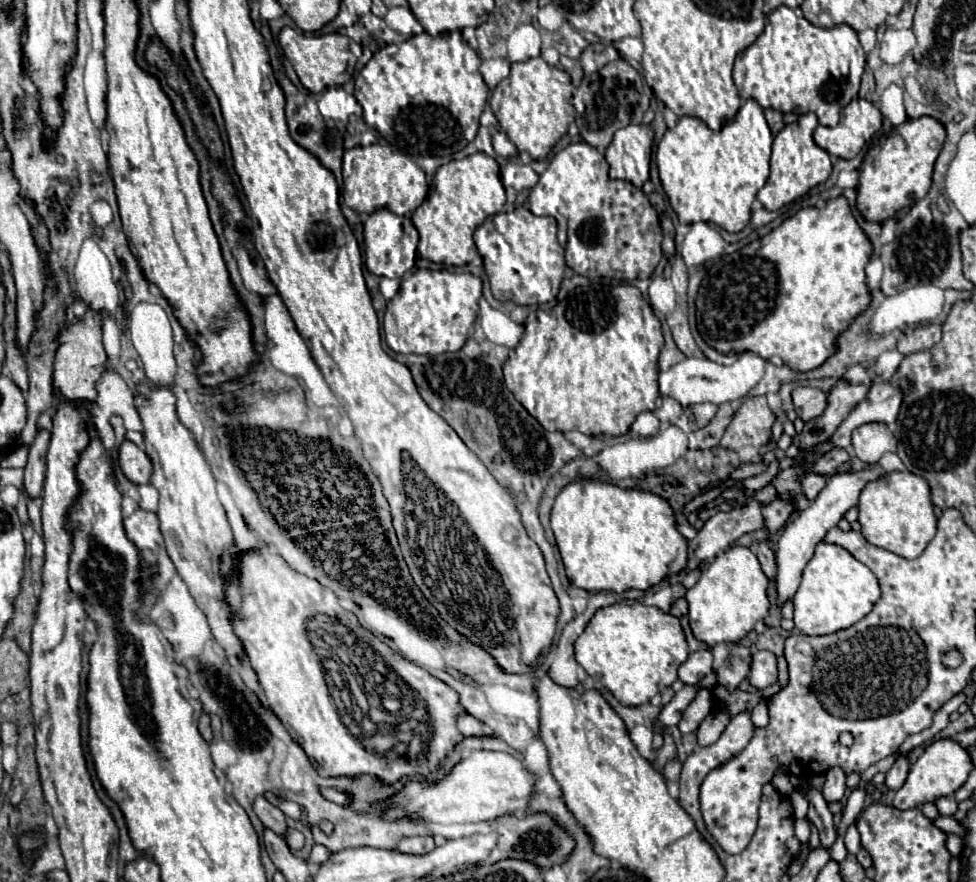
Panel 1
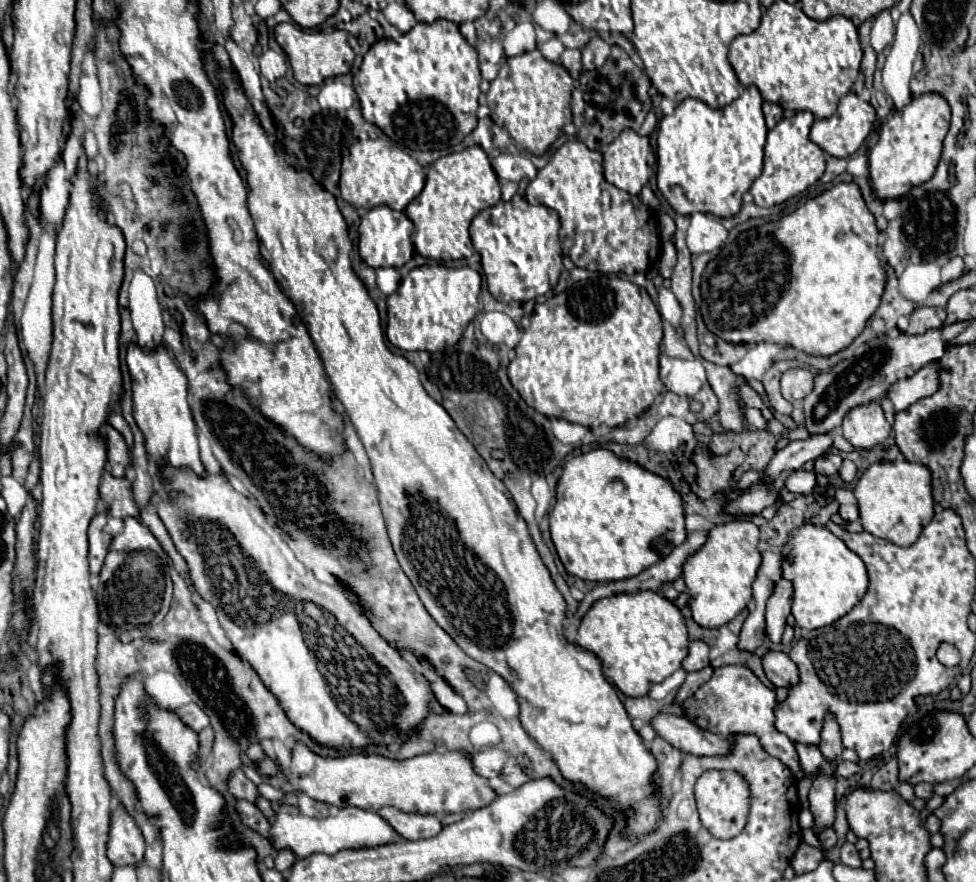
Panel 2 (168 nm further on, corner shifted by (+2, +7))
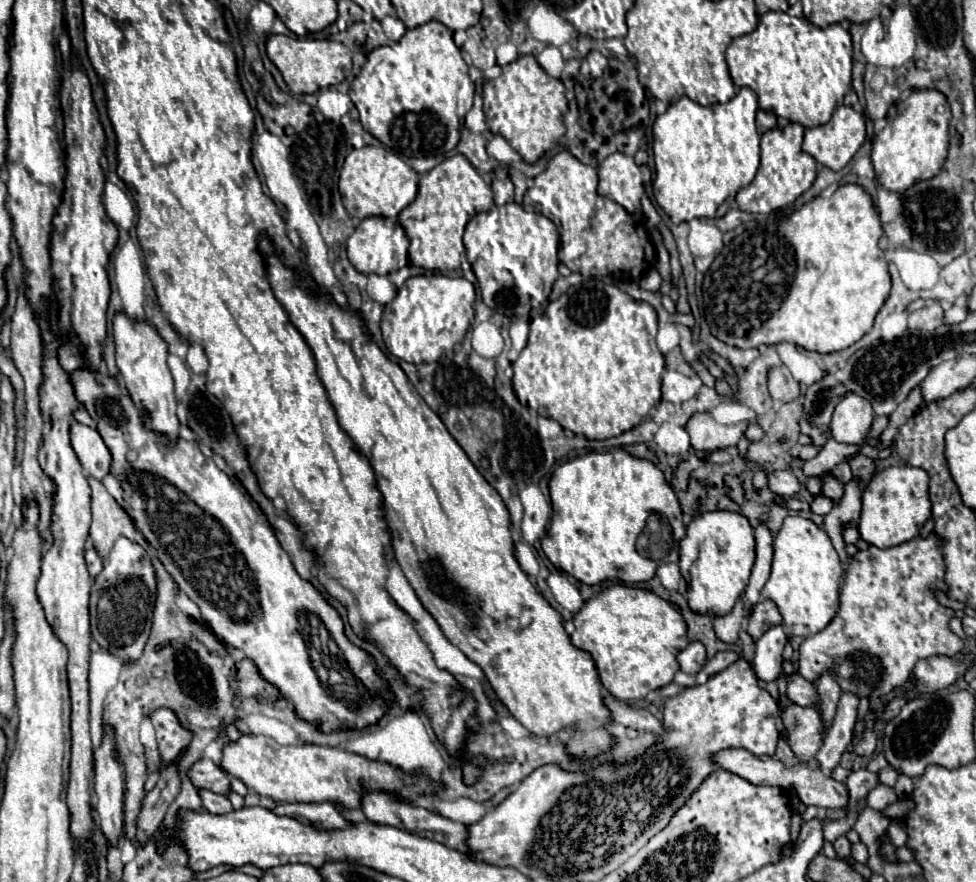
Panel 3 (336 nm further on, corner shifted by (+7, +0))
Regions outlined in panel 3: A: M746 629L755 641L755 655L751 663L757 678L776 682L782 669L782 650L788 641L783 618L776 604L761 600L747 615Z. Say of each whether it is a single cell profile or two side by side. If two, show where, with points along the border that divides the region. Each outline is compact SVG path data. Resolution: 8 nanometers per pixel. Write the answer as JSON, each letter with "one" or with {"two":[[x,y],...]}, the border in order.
{"A":{"two":[[782,625],[770,627],[755,641]]}}

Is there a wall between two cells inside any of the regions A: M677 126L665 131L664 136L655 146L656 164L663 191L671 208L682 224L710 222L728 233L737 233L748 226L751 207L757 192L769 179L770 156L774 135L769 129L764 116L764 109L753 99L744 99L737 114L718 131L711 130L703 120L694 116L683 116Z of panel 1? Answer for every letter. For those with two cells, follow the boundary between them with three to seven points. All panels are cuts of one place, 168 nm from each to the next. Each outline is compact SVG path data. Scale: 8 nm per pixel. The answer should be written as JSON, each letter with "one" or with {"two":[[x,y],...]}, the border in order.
{"A":"one"}

